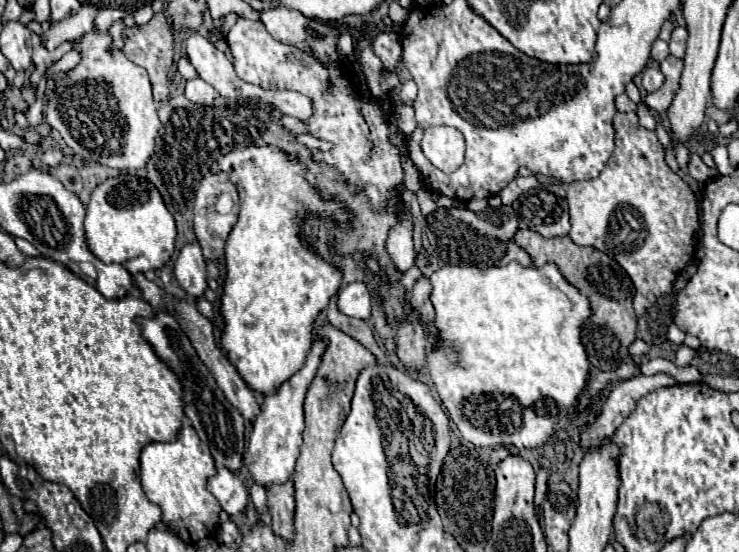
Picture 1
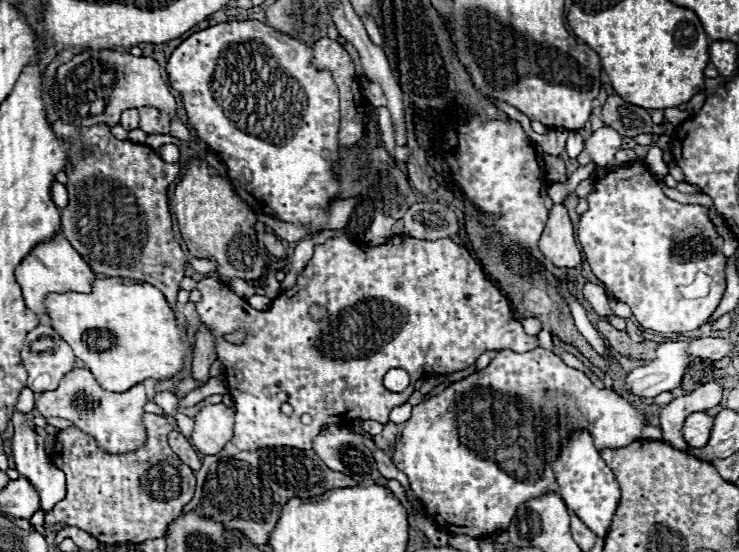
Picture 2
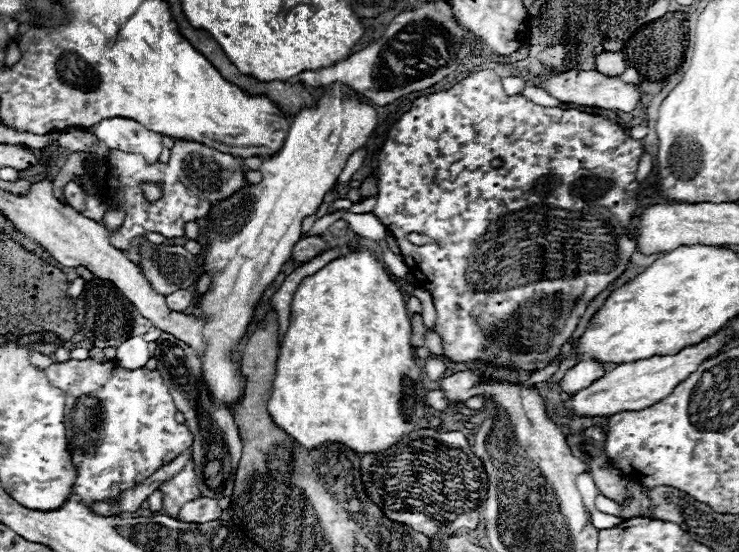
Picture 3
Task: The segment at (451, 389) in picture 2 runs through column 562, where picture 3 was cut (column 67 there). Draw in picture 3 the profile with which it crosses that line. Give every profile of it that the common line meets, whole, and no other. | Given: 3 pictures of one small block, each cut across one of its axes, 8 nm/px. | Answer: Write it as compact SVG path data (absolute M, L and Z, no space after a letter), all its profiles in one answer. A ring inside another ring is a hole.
M68 360L64 364L50 364L46 368L46 378L50 384L58 386L66 394L64 406L64 426L68 436L68 448L74 464L78 466L78 478L74 484L74 494L82 498L84 504L98 502L106 498L120 498L124 490L144 482L158 468L172 462L178 454L192 446L192 434L188 426L174 420L176 406L174 400L156 370L138 368L126 370L116 362L96 362L88 360Z

